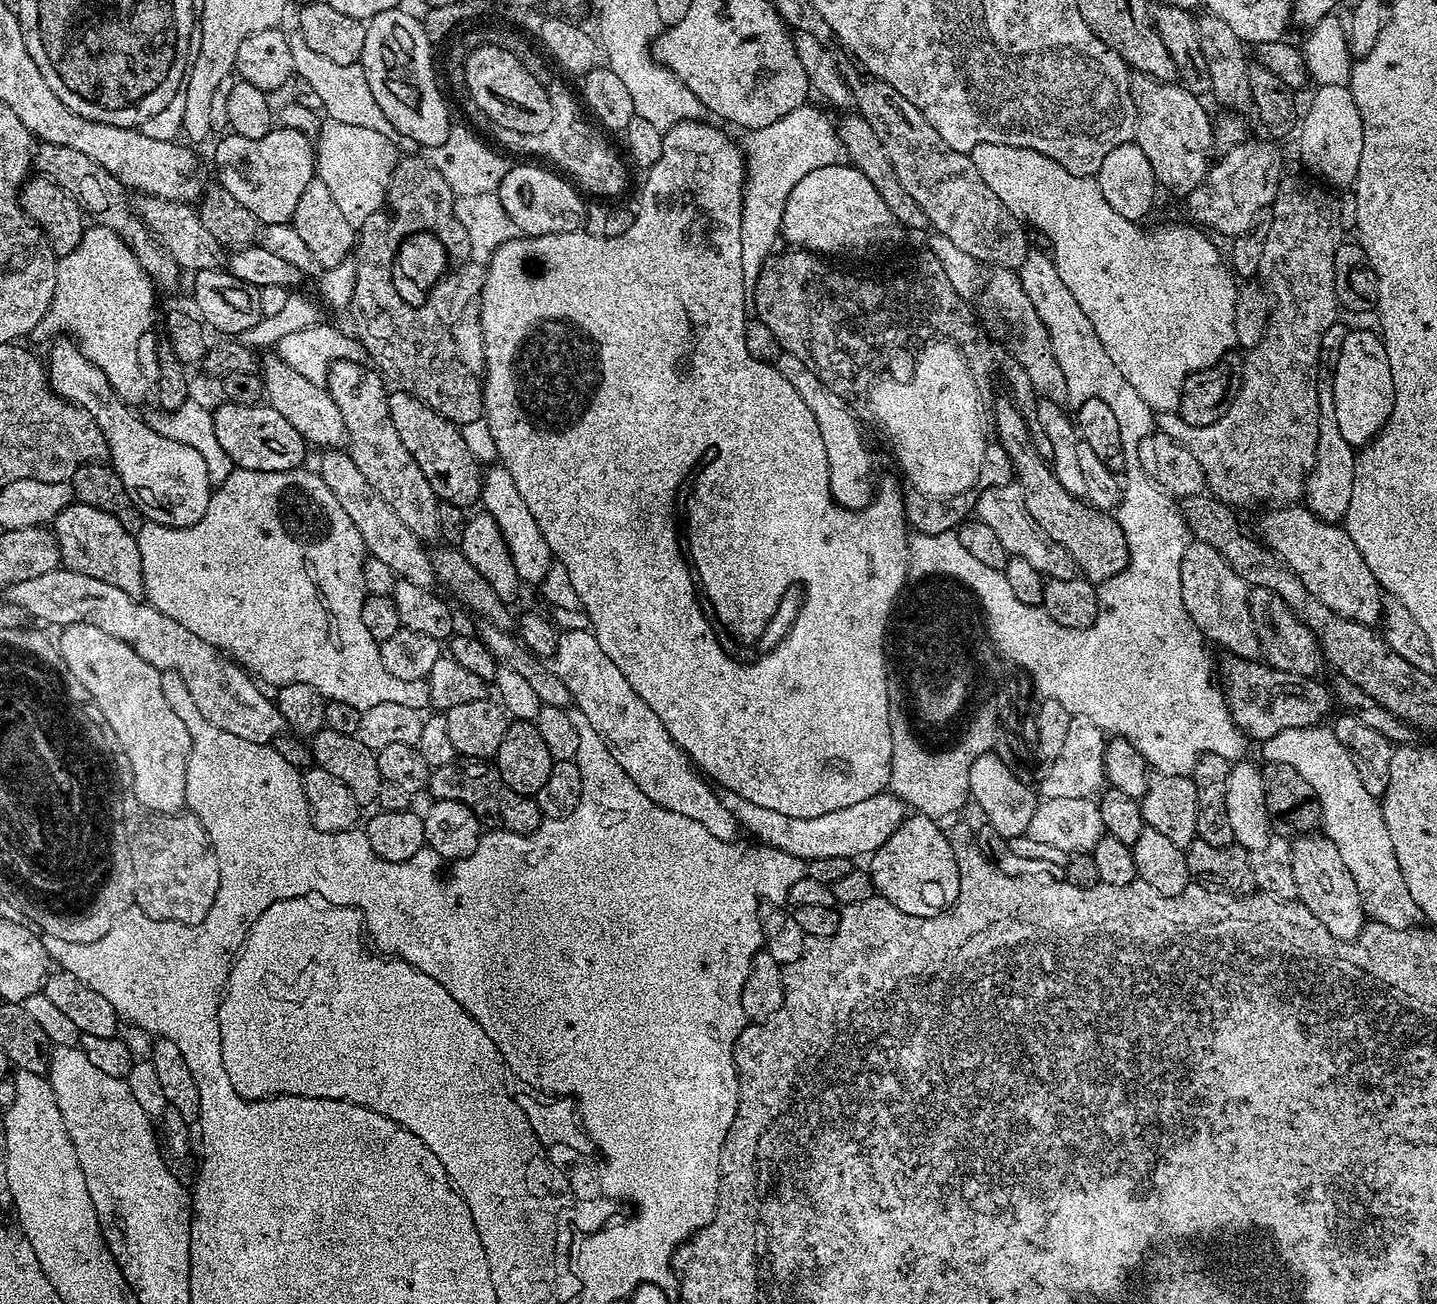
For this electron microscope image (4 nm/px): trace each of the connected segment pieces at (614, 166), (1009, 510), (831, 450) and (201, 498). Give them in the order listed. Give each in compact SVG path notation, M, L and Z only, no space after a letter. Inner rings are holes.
M556 76L547 77L546 87L548 89L548 97L550 98L550 106L552 107L550 126L546 126L546 130L542 130L538 134L518 134L514 130L496 128L494 134L496 134L497 141L495 140L495 143L497 145L505 144L508 148L517 148L524 155L521 157L539 158L541 161L555 166L561 173L571 177L585 193L593 192L596 196L618 195L628 184L629 165L626 163L625 157L623 155L620 157L612 149L611 142L607 140L609 137L589 119L585 109L582 107L581 101L578 99L577 93L575 96ZM578 116L583 116L582 122L586 122L584 123L584 128L582 128L584 130L584 134L582 134L584 136L584 146L580 148L582 152L578 152L582 156L574 158L574 162L570 162L568 160L568 122L572 122L572 126L574 126L578 122ZM536 156L541 156L541 158ZM623 159L626 165L624 165ZM568 166L570 166L569 172Z
M1015 483L1002 485L1000 488L990 488L985 490L978 497L974 509L975 515L998 537L998 542L1008 551L1009 557L1021 556L1038 570L1041 576L1053 580L1075 580L1078 576L1078 569L1072 556L1060 544L1055 544L1049 540L1035 522L1028 517L1028 512L1024 509L1024 496L1020 493L1019 487Z
M781 351L774 366L782 374L782 378L786 378L786 382L790 382L790 386L794 386L798 394L802 394L802 402L806 402L810 414L814 414L814 422L818 422L820 444L825 447L827 460L831 461L832 485L836 496L846 504L864 506L874 493L874 480L868 477L872 472L872 456L864 445L863 434L860 433L861 421L852 415L847 404L829 392L827 386L815 377L809 367L799 358L794 358L794 354Z
M60 338L56 342L46 359L48 383L53 386L68 384L72 391L71 399L85 408L106 433L111 467L122 478L126 494L134 498L134 506L142 510L145 521L185 528L204 519L214 485L202 454L198 454L194 446L186 446L182 442L174 442L174 438L158 434L147 419L140 417L139 420L132 413L135 411L110 386L106 374L81 354L79 343L68 338Z

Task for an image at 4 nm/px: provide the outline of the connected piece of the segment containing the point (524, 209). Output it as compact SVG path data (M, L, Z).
M536 162L520 163L524 164L513 163L509 167L498 189L502 210L510 214L510 222L514 222L517 233L529 237L581 231L585 227L584 219L588 216L581 189L551 167Z

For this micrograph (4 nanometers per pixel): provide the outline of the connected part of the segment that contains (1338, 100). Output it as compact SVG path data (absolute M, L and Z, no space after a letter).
M1319 85L1315 90L1298 128L1300 156L1305 166L1318 176L1317 179L1332 184L1346 184L1342 186L1351 185L1357 176L1362 154L1362 120L1357 103L1347 85Z

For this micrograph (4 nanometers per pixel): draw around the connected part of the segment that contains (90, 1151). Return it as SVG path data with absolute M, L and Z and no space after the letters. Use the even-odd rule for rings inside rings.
M77 1045L53 1047L46 1075L50 1090L54 1090L54 1102L58 1102L62 1122L70 1134L70 1142L80 1152L82 1172L160 1172L160 1156L156 1156L156 1144L152 1144L153 1117L148 1117L127 1079L119 1080L110 1078L110 1074L102 1074L102 1070L97 1070Z

